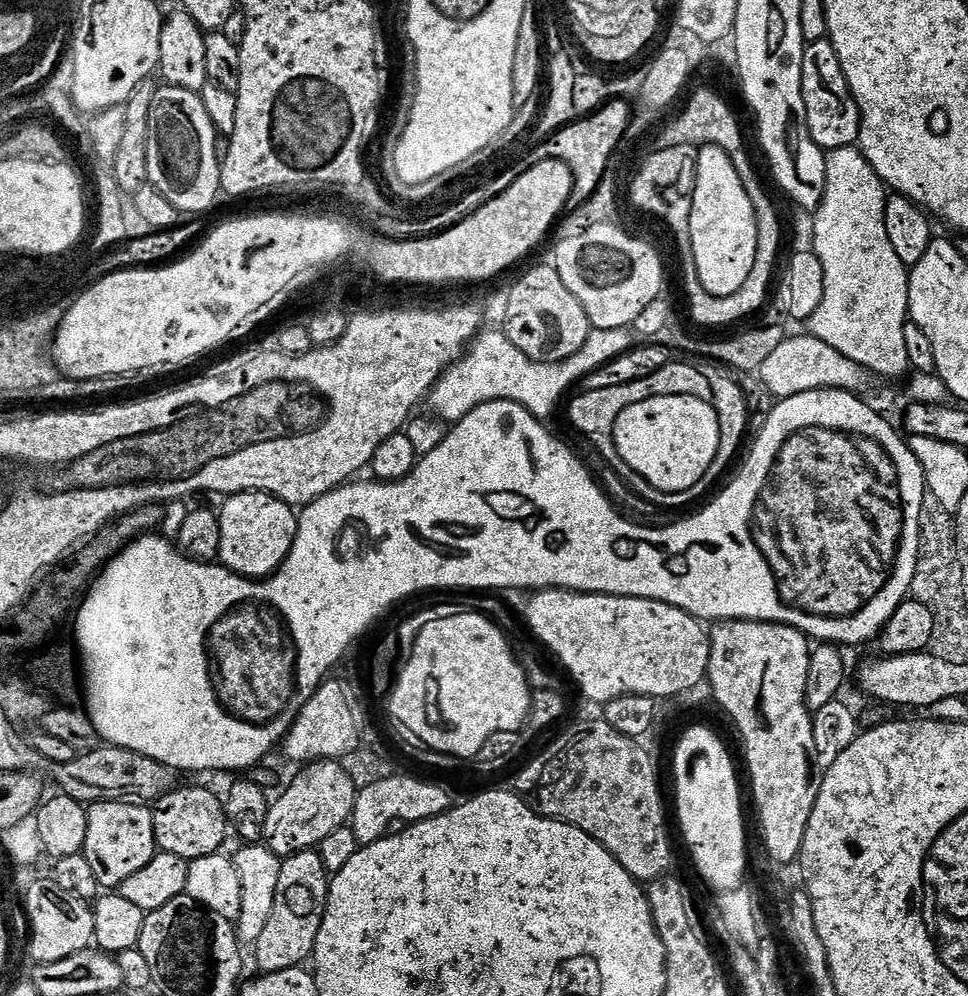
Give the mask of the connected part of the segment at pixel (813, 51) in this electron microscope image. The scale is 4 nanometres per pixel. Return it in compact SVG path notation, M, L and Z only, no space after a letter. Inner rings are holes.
M831 40L809 43L802 58L802 98L804 99L804 123L808 137L825 150L850 148L860 138L860 111L852 96L850 86L842 74L838 56Z

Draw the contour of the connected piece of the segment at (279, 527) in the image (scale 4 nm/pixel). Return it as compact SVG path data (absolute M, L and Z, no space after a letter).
M237 492L235 496L223 501L224 509L219 509L222 542L220 543L219 563L248 580L263 580L265 576L273 576L286 562L290 554L290 546L294 546L298 512L293 505L282 502L277 496L265 492Z

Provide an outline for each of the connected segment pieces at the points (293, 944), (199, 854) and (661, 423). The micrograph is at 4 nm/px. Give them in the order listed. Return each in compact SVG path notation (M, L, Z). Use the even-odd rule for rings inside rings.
M309 850L285 856L280 864L269 921L254 945L256 964L261 973L298 968L311 961L314 942L318 942L318 930L322 930L322 918L328 901L330 873L319 851Z
M176 788L164 792L155 801L152 808L152 821L154 822L154 838L157 849L166 854L178 854L178 858L189 862L198 858L215 856L221 851L224 844L224 835L230 832L228 821L225 819L225 805L221 797L216 797L208 788Z
M655 396L646 402L638 402L638 406L630 406L630 410L622 410L612 431L612 439L614 450L626 462L626 466L630 466L632 472L637 472L651 488L659 492L688 492L690 486L701 483L708 476L718 454L720 431L716 411L709 401L689 396Z

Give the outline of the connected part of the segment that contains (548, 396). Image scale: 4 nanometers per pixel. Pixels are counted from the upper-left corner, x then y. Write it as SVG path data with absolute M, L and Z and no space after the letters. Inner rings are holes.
M628 328L595 329L588 335L583 346L570 358L553 364L539 364L526 358L526 354L518 350L518 346L514 346L506 339L503 331L481 331L468 345L464 355L453 362L432 387L431 411L441 420L455 422L486 402L509 400L520 404L537 420L547 421L546 418L555 410L556 403L569 395L568 387L571 384L579 385L591 372L598 370L606 362L618 358L623 352L631 350L634 340L630 333Z

